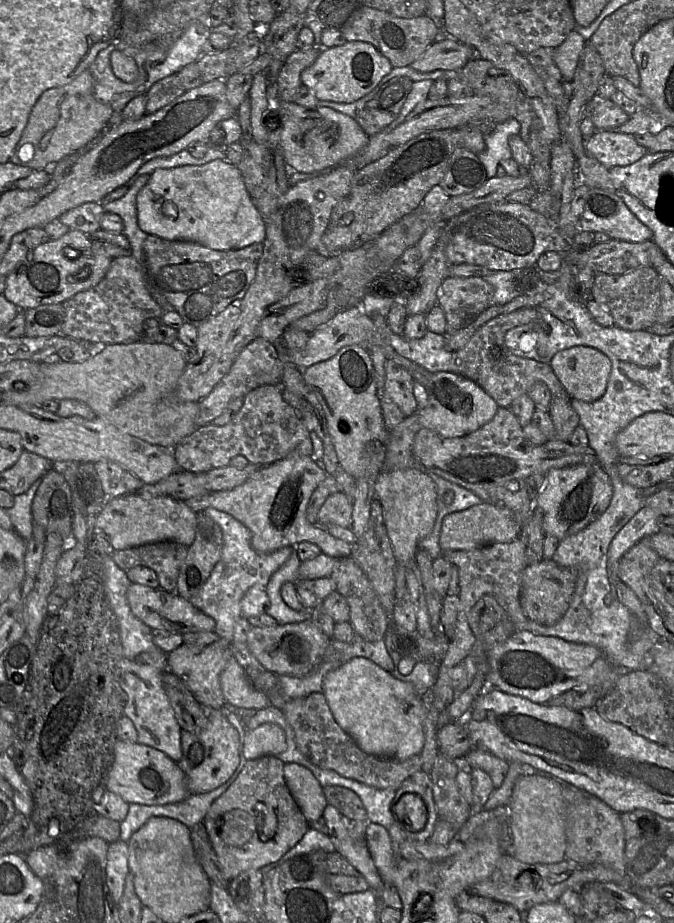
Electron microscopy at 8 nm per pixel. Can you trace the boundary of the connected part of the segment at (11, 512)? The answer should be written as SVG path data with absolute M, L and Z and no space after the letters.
M42 477L38 478L26 492L14 496L12 507L6 509L12 523L12 530L27 543L31 538L34 522L31 506L41 481Z

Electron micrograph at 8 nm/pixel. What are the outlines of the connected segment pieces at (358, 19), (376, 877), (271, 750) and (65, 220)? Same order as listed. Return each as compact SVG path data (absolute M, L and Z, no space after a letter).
M362 5L341 29L347 42L361 41L372 44L389 59L393 68L405 67L417 60L427 48L439 39L439 22L427 15L400 18L390 13Z
M330 804L325 807L322 817L335 851L365 878L371 890L380 893L385 885L366 842L366 828L370 822L347 818Z
M264 723L246 732L243 756L248 761L265 756L276 757L286 748L287 743L283 730L276 724Z
M87 202L65 212L58 220L70 230L78 230L90 235L100 229L100 221L105 212L101 203Z

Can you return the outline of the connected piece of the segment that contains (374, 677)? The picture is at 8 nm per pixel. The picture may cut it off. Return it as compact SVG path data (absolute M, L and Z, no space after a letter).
M357 657L326 674L322 693L336 723L364 753L398 761L421 753L427 710L411 683L396 679L369 659Z

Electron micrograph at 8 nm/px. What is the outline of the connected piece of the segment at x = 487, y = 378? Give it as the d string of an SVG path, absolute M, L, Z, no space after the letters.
M526 307L520 308L508 314L502 313L479 327L473 336L469 339L467 344L460 350L456 351L458 357L456 363L459 367L458 374L478 384L490 397L494 399L498 407L509 408L513 400L523 394L527 394L528 389L536 382L545 383L550 390L552 397L568 396L548 363L517 356L513 354L505 345L505 335L510 329L520 325L528 324L531 321L535 320L537 316L538 311L536 308Z

